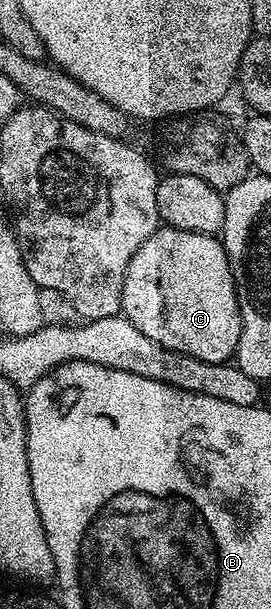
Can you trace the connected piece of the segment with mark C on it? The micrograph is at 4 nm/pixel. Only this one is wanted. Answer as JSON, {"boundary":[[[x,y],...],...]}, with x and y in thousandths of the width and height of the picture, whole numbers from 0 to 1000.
{"boundary":[[[616,371],[579,374],[480,424],[443,511],[583,568],[793,598],[867,586],[886,504],[841,419],[793,386]]]}

